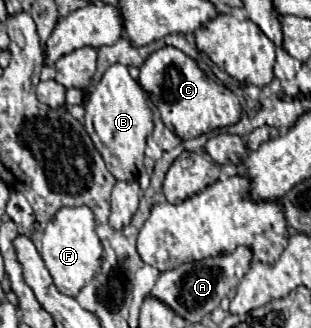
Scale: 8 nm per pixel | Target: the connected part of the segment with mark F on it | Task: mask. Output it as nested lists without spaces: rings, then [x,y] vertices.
[[[88,206],[60,208],[44,228],[40,254],[48,272],[54,278],[56,288],[66,296],[76,296],[82,286],[92,280],[102,258],[102,244],[96,236],[96,220],[92,210]]]

